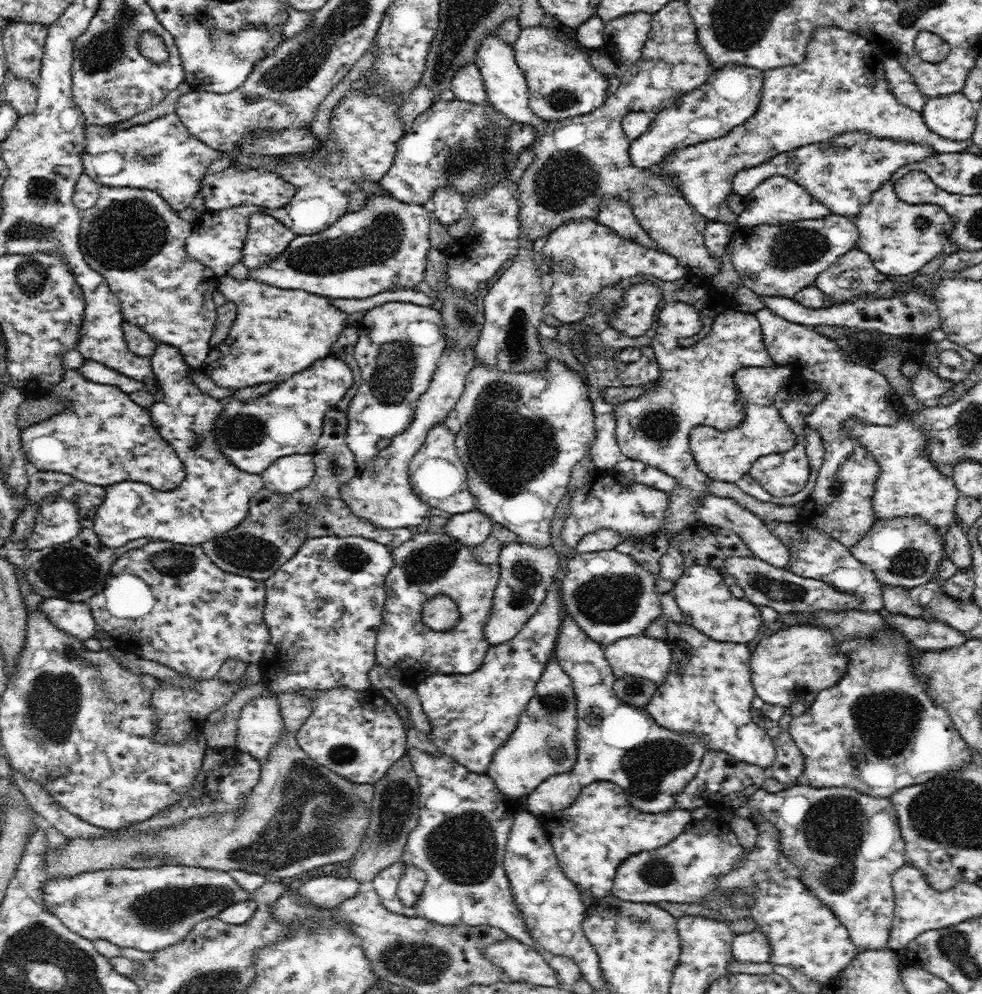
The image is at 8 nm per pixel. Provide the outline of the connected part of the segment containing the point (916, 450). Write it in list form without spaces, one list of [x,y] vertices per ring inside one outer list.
[[[908,412],[890,426],[880,426],[848,418],[842,422],[842,433],[852,437],[873,454],[881,471],[876,479],[872,508],[875,520],[890,520],[904,516],[918,516],[938,529],[947,529],[956,520],[955,506],[959,495],[952,477],[946,477],[924,455],[926,435]]]

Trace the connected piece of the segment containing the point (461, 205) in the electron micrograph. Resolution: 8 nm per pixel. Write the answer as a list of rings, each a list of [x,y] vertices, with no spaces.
[[[439,186],[431,202],[435,204],[434,215],[446,228],[466,214],[465,199],[452,186]]]

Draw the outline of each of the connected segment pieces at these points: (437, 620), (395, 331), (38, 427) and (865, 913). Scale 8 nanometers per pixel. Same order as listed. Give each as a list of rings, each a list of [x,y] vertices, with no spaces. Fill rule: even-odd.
[[[439,595],[423,605],[422,617],[429,629],[447,631],[460,621],[460,610],[452,598]]]
[[[387,302],[364,312],[358,327],[355,359],[361,368],[361,385],[347,410],[346,442],[359,470],[374,470],[376,442],[402,434],[412,422],[415,402],[428,390],[445,351],[444,321],[436,305]]]
[[[71,369],[44,397],[63,398],[67,403],[64,410],[21,431],[27,460],[38,470],[69,474],[86,484],[105,487],[134,481],[161,491],[174,490],[184,480],[184,463],[152,424],[150,409],[132,401],[116,385],[92,382],[80,370]]]
[[[796,784],[773,793],[759,788],[740,808],[719,811],[720,816],[730,813],[748,818],[752,823],[768,819],[778,829],[781,852],[800,869],[802,881],[808,889],[830,907],[838,920],[848,929],[851,941],[863,950],[889,948],[888,938],[895,910],[892,874],[907,863],[905,840],[899,827],[896,811],[889,797],[862,794],[855,788],[812,788]]]

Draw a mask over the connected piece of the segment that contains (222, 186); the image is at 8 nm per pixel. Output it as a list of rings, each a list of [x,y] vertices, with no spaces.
[[[233,163],[229,168],[216,174],[206,174],[201,180],[201,195],[206,208],[212,212],[224,210],[231,206],[256,205],[262,208],[282,208],[292,200],[295,188],[292,183],[275,173],[250,169],[240,171]]]

